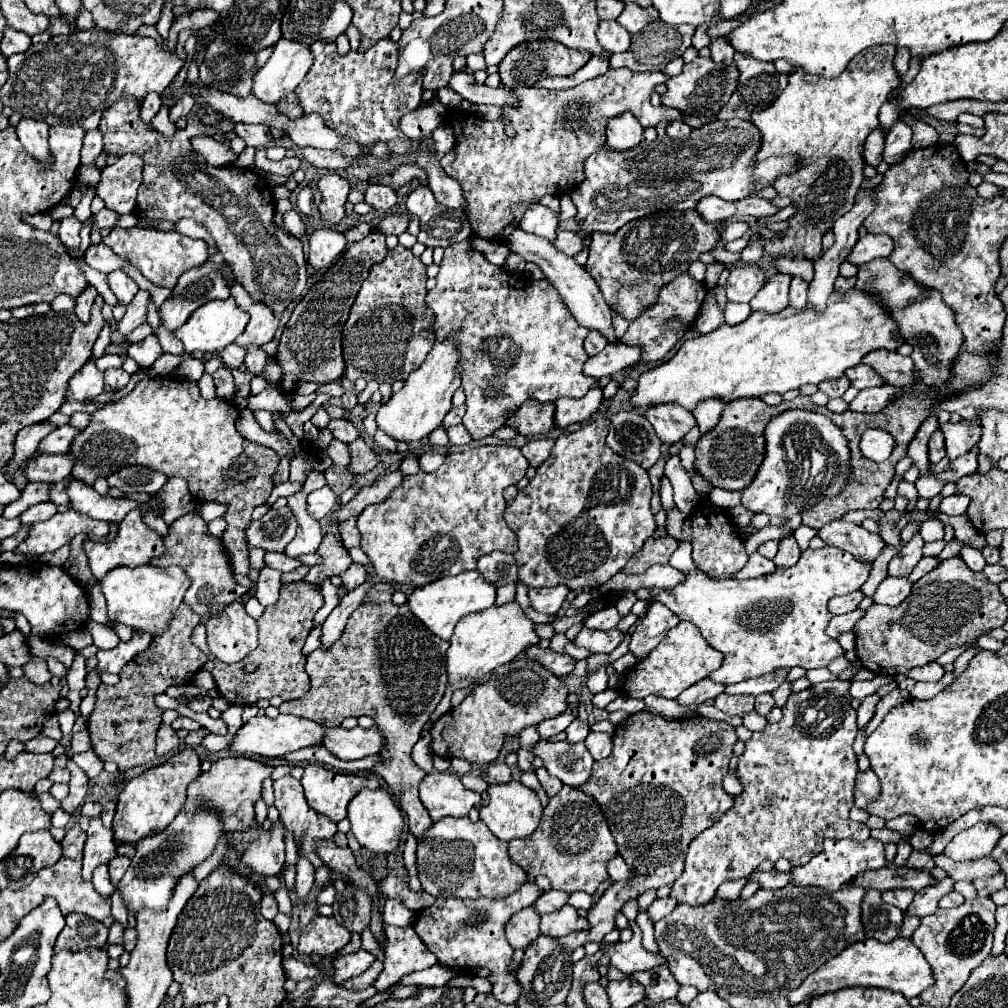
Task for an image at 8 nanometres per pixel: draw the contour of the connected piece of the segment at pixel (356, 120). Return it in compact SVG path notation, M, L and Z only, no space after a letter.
M389 37L373 45L369 51L349 51L345 57L337 55L335 43L317 41L311 45L313 53L313 67L305 75L303 83L295 91L299 97L299 105L303 107L303 113L319 113L323 121L327 121L329 129L335 129L339 137L351 137L351 141L359 141L363 145L363 153L359 157L343 157L343 153L335 151L319 151L315 147L301 149L303 157L315 165L325 167L335 173L343 173L351 167L363 167L365 157L371 155L373 145L377 141L385 141L389 145L389 151L395 157L403 157L411 151L413 141L405 137L399 129L399 119L415 111L421 103L421 77L407 75L399 81L393 79L393 71L397 67L397 43L393 43Z

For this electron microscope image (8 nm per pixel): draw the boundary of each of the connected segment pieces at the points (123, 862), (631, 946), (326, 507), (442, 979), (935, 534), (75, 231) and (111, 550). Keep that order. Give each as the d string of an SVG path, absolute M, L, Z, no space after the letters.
M117 855L115 859L109 861L109 875L111 875L111 881L117 885L119 879L123 877L123 871L127 869L129 865L129 857L127 855Z
M631 922L633 927L633 939L627 943L601 943L603 955L609 957L609 967L615 967L627 975L633 975L635 971L647 971L661 963L665 963L663 955L653 955L643 949L641 945L641 929L636 922Z
M325 485L325 487L317 489L317 491L313 491L313 493L309 495L309 499L307 499L309 513L311 513L317 521L323 519L323 517L333 509L335 503L337 503L337 497L335 497L335 493L331 491L329 485Z
M433 965L431 969L419 971L419 973L409 973L407 977L403 977L399 981L399 985L425 985L425 987L443 987L447 983L447 979L451 979L453 975L457 975L455 971L451 971L449 967L443 965Z
M929 519L921 525L920 535L925 542L941 540L944 538L944 525L937 519Z
M67 217L61 221L61 227L59 227L59 237L63 241L65 247L69 249L77 249L79 247L79 231L81 231L81 223L77 221L77 217Z
M133 509L131 513L127 513L127 519L123 519L119 523L119 531L117 537L109 543L99 543L99 541L91 541L87 539L83 543L83 551L89 559L89 567L95 575L95 579L101 579L107 571L119 567L119 565L129 565L129 567L137 567L137 565L145 565L149 563L153 557L161 557L163 551L163 541L161 535L157 535L153 529L149 529L141 517L139 517L139 509Z

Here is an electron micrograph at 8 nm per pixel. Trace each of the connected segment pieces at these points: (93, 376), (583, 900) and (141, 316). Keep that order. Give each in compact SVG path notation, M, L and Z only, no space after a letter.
M89 361L79 373L75 373L75 377L71 377L69 397L75 401L89 401L103 391L103 385L103 373L97 371L93 361Z
M577 891L577 893L571 893L569 903L571 903L575 909L589 909L589 905L593 903L593 895L587 895L587 893L583 893L583 891Z
M139 291L135 295L135 299L127 305L127 313L121 321L117 321L117 333L123 335L123 341L119 343L119 347L123 349L121 351L121 357L127 357L127 349L131 347L131 341L129 341L129 335L131 331L141 325L147 317L147 301L149 301L149 291Z

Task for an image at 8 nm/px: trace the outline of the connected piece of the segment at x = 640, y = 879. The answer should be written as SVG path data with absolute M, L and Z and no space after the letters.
M647 711L631 715L623 721L613 735L613 753L597 761L593 765L591 779L579 789L597 799L603 809L603 815L609 823L609 829L617 841L619 855L633 869L633 879L629 883L613 883L603 897L587 911L587 919L591 929L575 931L559 941L569 945L569 949L583 947L587 943L601 943L603 937L615 929L615 917L621 913L623 905L631 899L637 899L641 893L649 889L659 889L663 885L671 885L681 877L681 865L687 855L687 847L691 839L715 825L731 805L735 805L735 797L725 793L723 777L729 771L729 761L733 755L733 745L737 741L735 729L727 721L713 721L701 715L693 715L689 719L663 719L651 715Z

